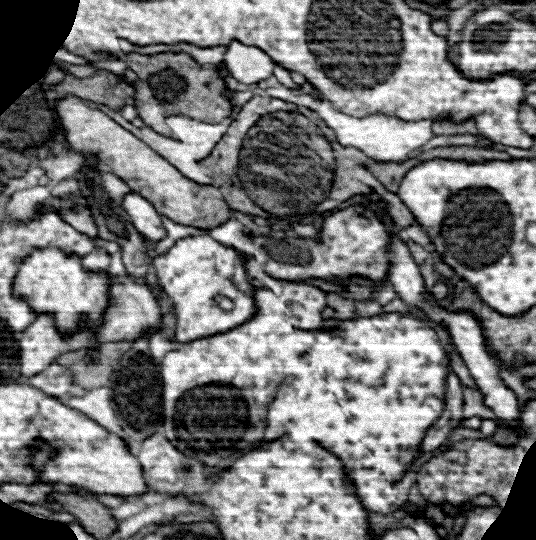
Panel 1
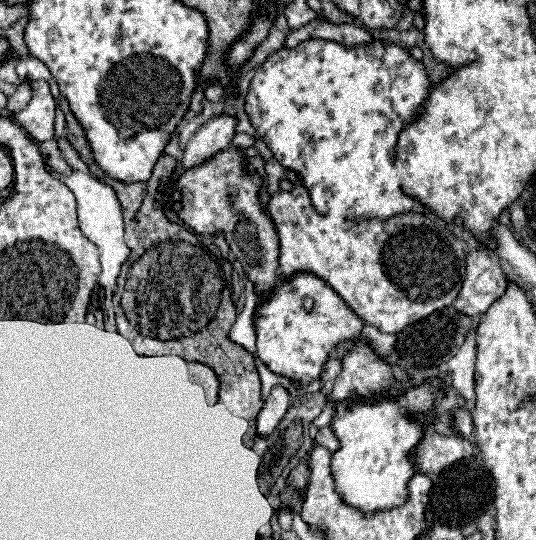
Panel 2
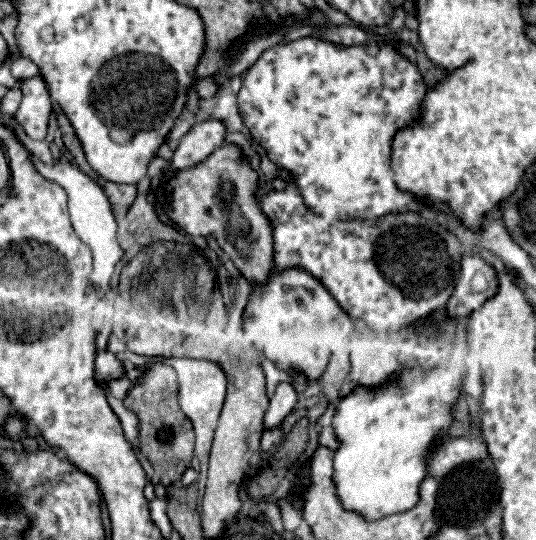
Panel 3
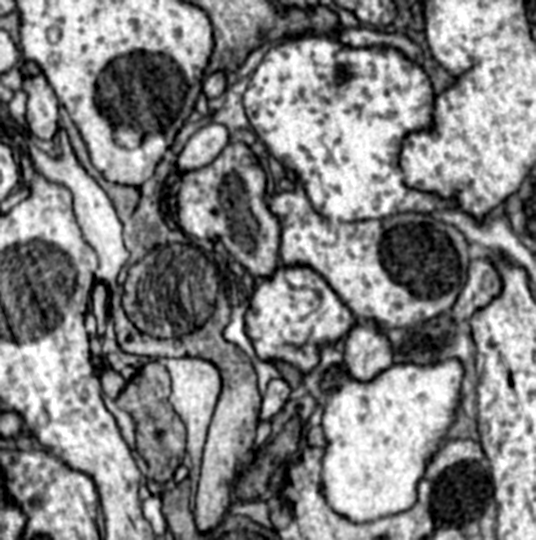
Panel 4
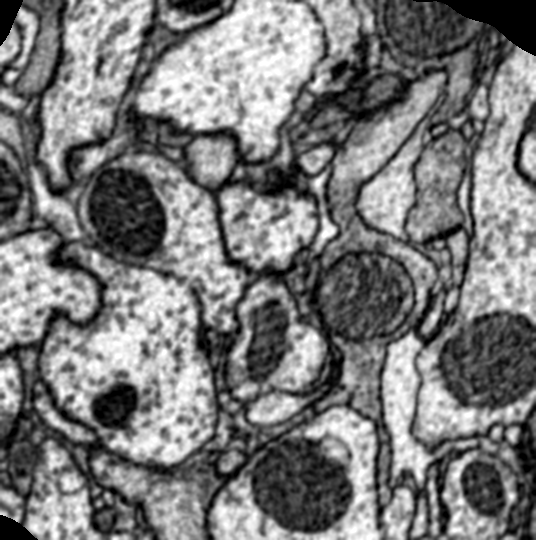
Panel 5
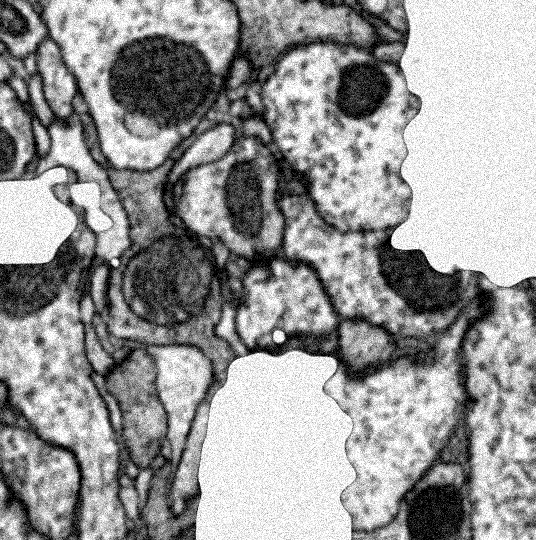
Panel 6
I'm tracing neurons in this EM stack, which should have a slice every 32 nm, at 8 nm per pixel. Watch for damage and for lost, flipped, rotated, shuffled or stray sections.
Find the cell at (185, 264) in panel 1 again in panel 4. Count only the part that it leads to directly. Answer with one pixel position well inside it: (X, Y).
(292, 316)

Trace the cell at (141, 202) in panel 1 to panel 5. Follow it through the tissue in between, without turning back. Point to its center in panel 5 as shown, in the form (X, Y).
(313, 161)

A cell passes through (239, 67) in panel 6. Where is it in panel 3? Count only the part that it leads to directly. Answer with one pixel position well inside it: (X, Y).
(206, 88)

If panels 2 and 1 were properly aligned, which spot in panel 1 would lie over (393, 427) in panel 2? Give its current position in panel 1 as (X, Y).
(79, 320)

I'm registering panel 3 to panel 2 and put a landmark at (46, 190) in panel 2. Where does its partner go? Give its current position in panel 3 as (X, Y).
(39, 189)

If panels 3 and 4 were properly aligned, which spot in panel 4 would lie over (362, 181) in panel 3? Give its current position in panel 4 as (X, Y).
(369, 182)

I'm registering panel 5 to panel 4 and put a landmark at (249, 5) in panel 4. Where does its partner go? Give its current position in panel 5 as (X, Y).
(166, 515)

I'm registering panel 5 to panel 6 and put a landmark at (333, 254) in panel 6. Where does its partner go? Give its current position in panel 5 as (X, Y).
(201, 262)

